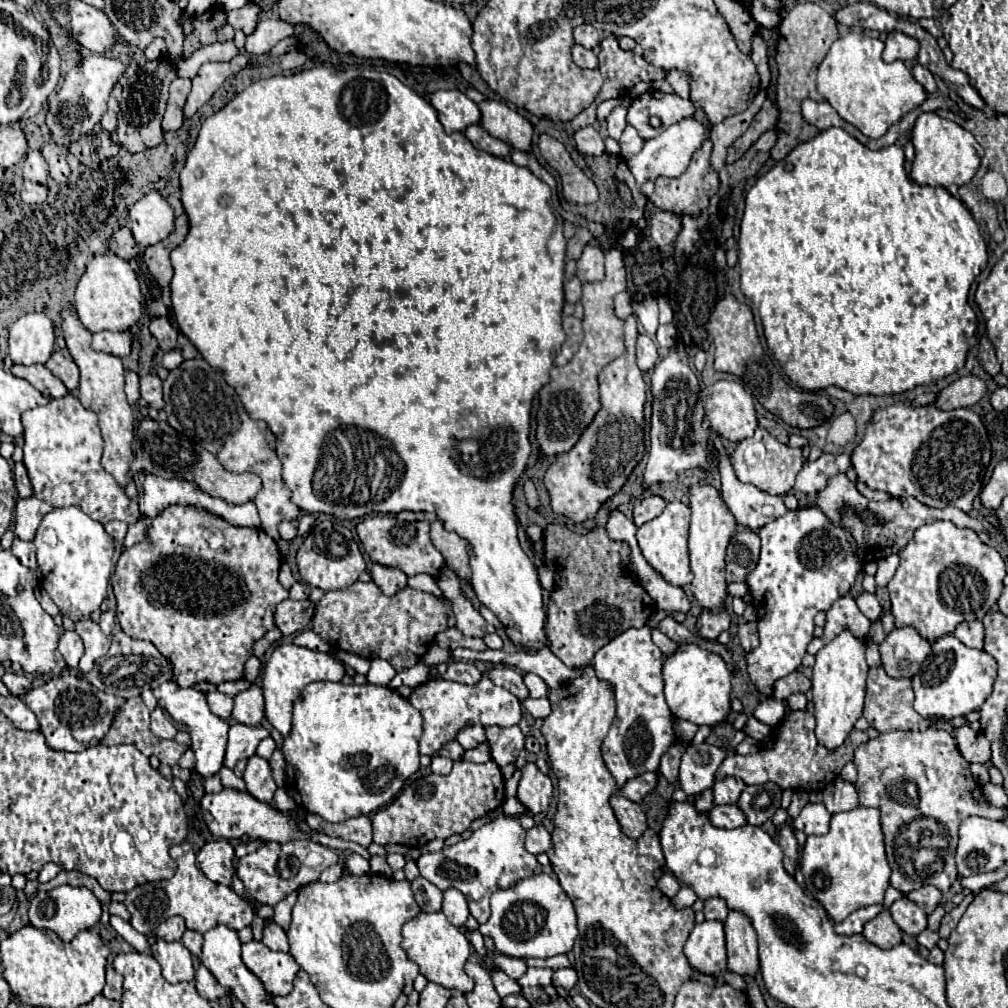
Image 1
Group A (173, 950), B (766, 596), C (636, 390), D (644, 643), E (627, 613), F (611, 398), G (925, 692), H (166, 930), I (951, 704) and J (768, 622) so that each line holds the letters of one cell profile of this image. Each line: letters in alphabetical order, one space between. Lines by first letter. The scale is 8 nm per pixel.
A
B J
C F
D
E
G I
H

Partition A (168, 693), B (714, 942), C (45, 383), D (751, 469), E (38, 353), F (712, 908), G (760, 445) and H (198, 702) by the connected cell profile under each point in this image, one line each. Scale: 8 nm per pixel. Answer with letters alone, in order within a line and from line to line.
A H
B
C
D G
E
F

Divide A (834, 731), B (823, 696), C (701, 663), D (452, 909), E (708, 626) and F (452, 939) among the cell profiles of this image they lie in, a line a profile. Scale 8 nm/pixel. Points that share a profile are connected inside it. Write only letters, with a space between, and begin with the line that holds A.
A B
C
D
E
F

